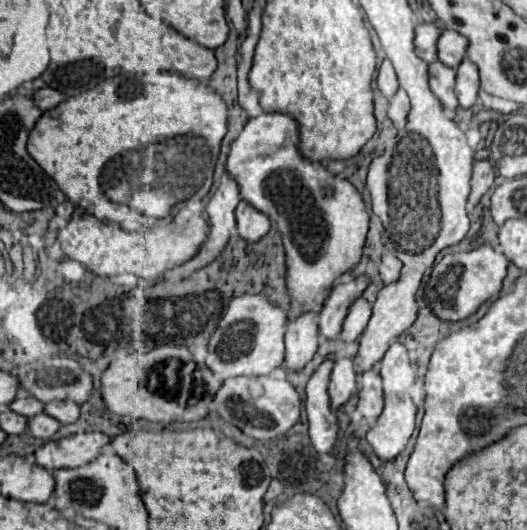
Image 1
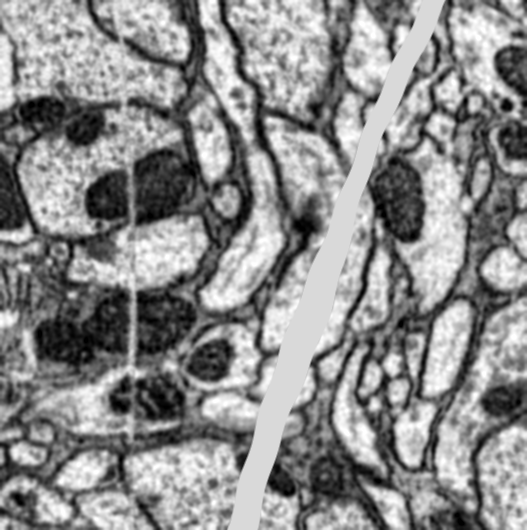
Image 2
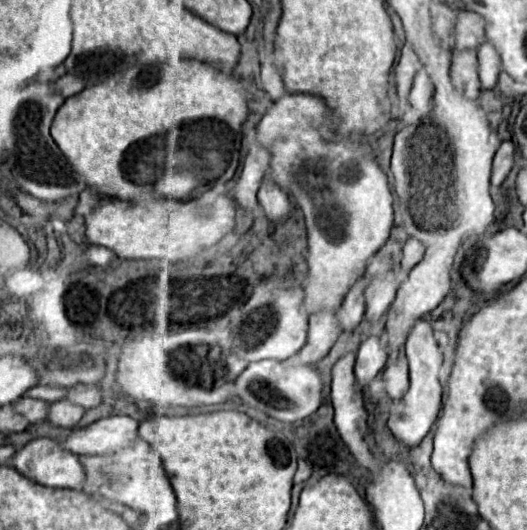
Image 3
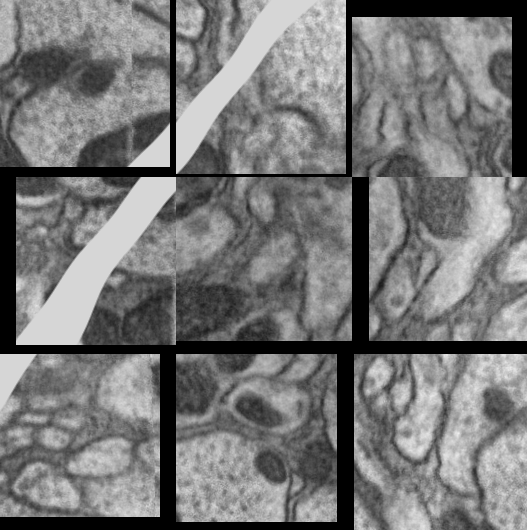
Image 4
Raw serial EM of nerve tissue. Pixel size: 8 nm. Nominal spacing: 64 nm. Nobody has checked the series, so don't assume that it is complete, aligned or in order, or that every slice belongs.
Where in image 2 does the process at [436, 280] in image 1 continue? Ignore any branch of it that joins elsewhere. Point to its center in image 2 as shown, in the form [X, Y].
[504, 270]

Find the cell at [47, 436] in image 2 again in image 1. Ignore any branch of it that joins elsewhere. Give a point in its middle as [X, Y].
[66, 412]

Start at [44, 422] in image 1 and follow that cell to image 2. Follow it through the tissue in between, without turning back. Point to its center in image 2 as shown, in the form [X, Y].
[29, 456]

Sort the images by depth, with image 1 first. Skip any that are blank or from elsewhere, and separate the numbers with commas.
1, 3, 4, 2

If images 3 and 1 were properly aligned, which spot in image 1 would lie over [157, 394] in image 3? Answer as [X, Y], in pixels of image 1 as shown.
[131, 411]

